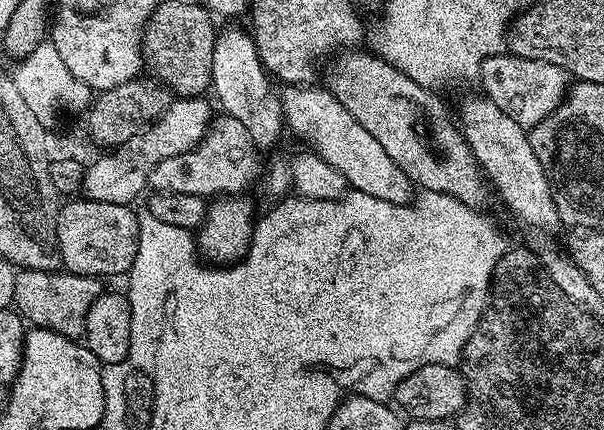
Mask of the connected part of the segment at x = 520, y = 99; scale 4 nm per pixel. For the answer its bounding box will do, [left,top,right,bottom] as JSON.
[480,52,571,128]

